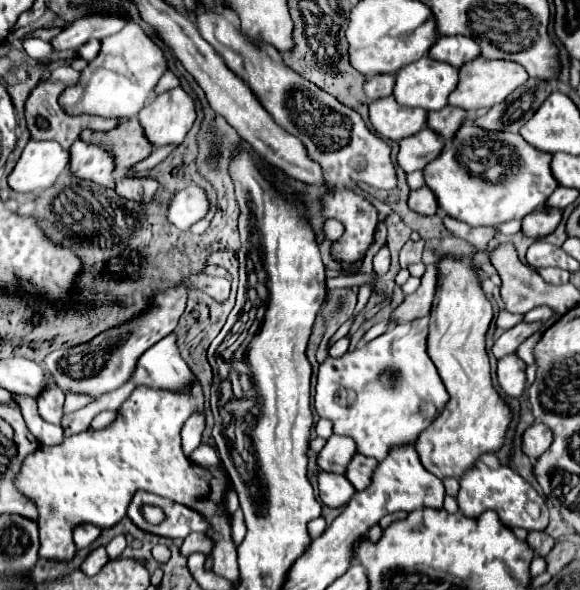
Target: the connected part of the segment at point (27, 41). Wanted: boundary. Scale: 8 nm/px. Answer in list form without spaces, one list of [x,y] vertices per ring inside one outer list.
[[[27,36],[27,38],[23,38],[23,48],[25,48],[25,52],[31,56],[31,58],[35,58],[35,60],[45,60],[45,58],[49,58],[51,62],[53,60],[71,60],[73,58],[73,50],[69,50],[69,52],[53,52],[53,48],[45,42],[45,40],[41,40],[41,38],[33,38],[33,36]]]

